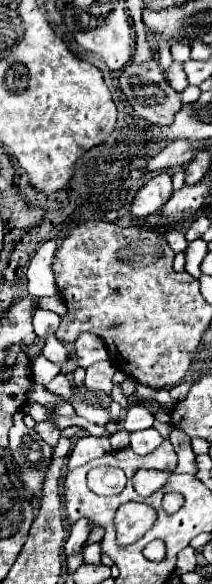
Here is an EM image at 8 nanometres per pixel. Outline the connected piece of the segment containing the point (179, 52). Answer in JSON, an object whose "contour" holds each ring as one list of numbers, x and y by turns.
{"contour":[[176,41,172,43,170,51,174,61,184,63,191,59,191,48,181,41]]}

